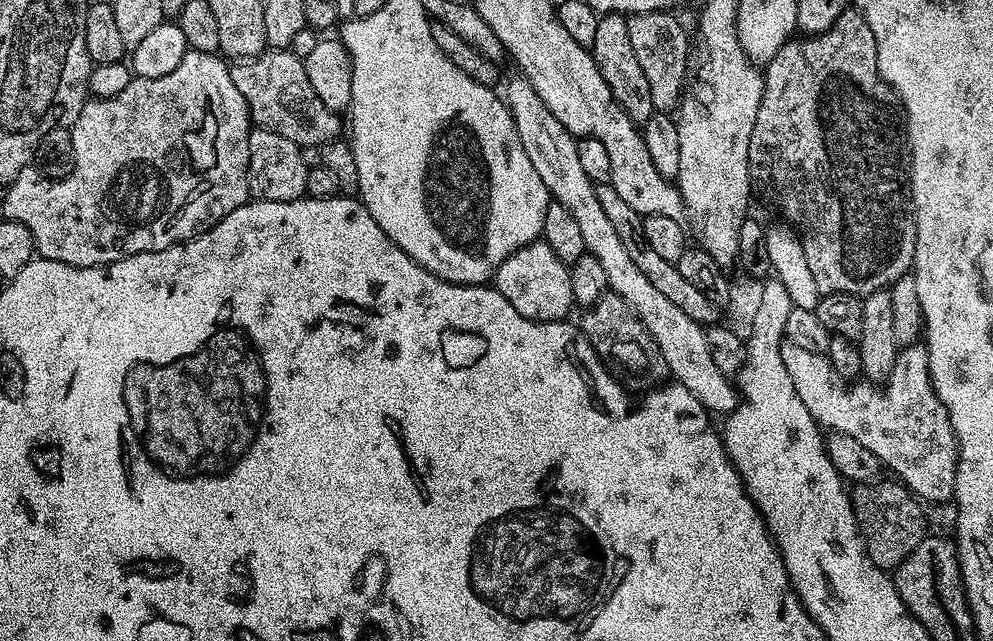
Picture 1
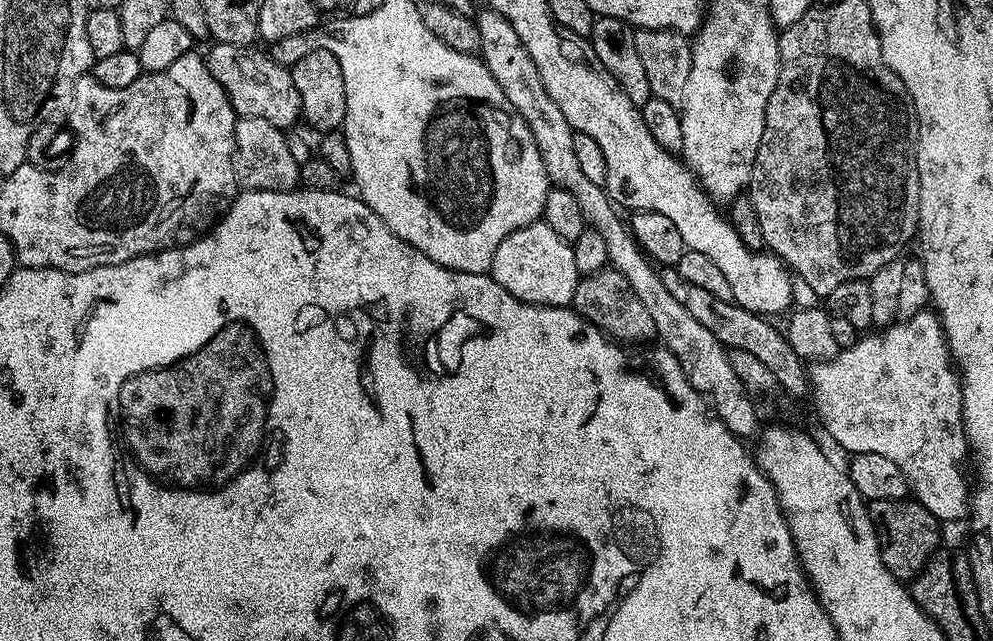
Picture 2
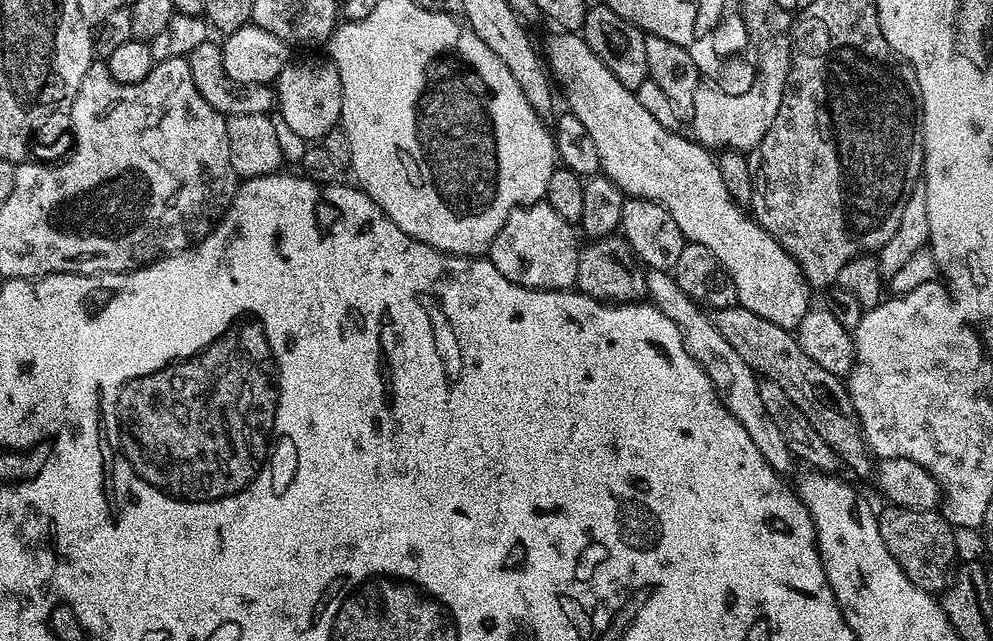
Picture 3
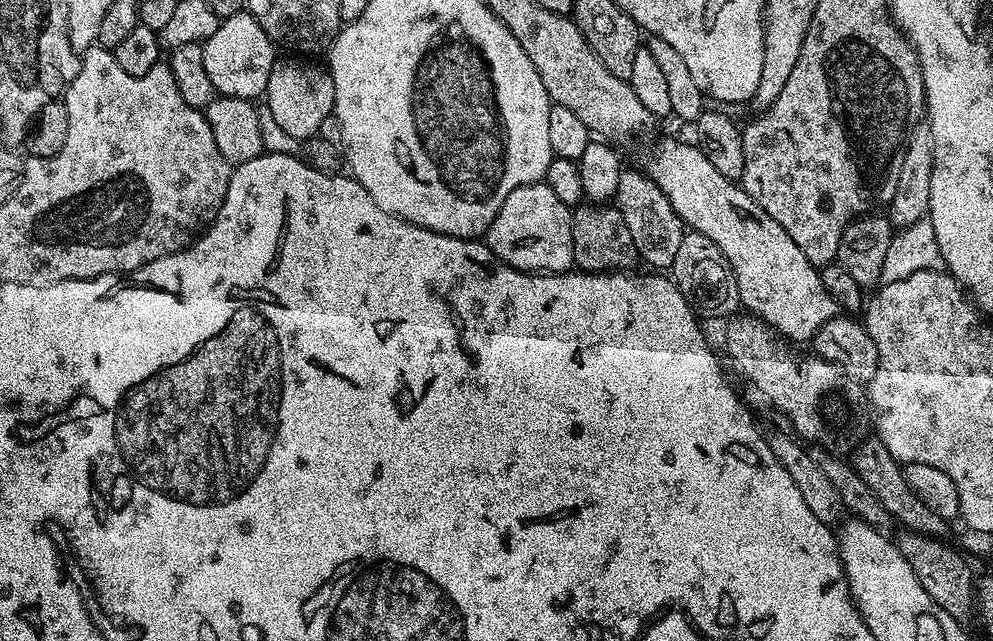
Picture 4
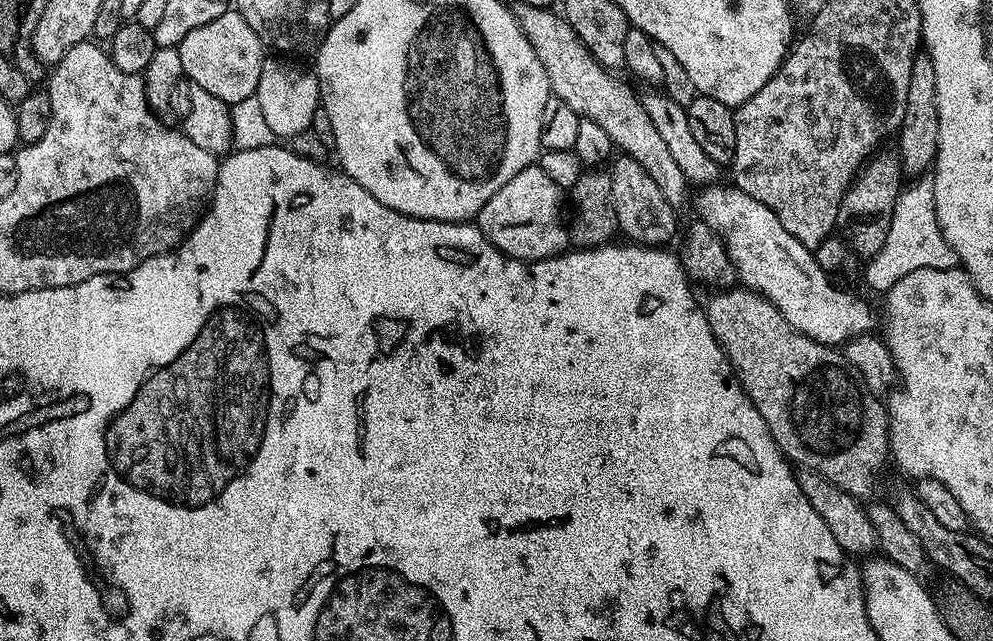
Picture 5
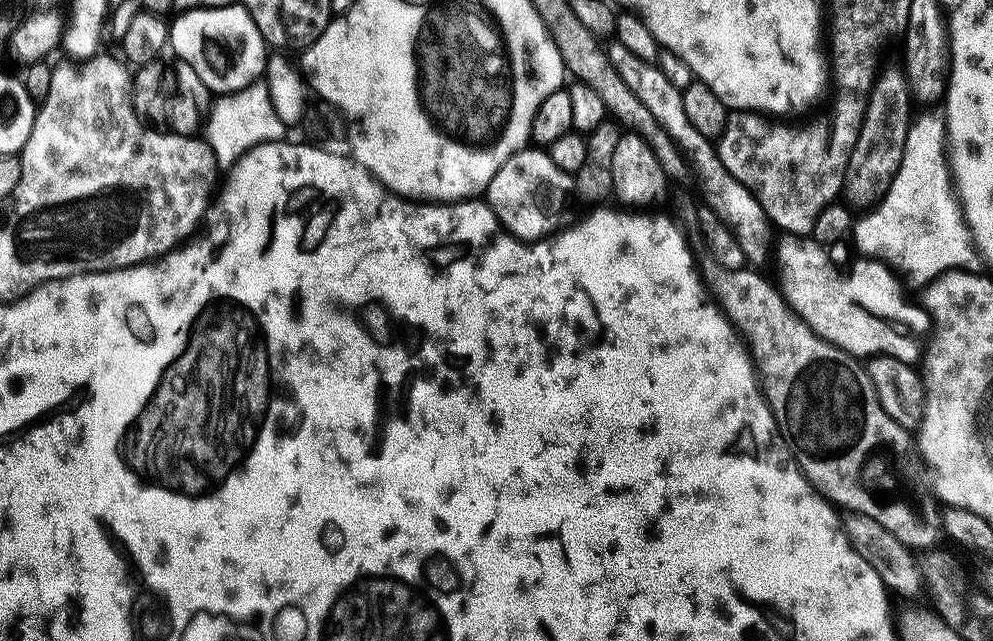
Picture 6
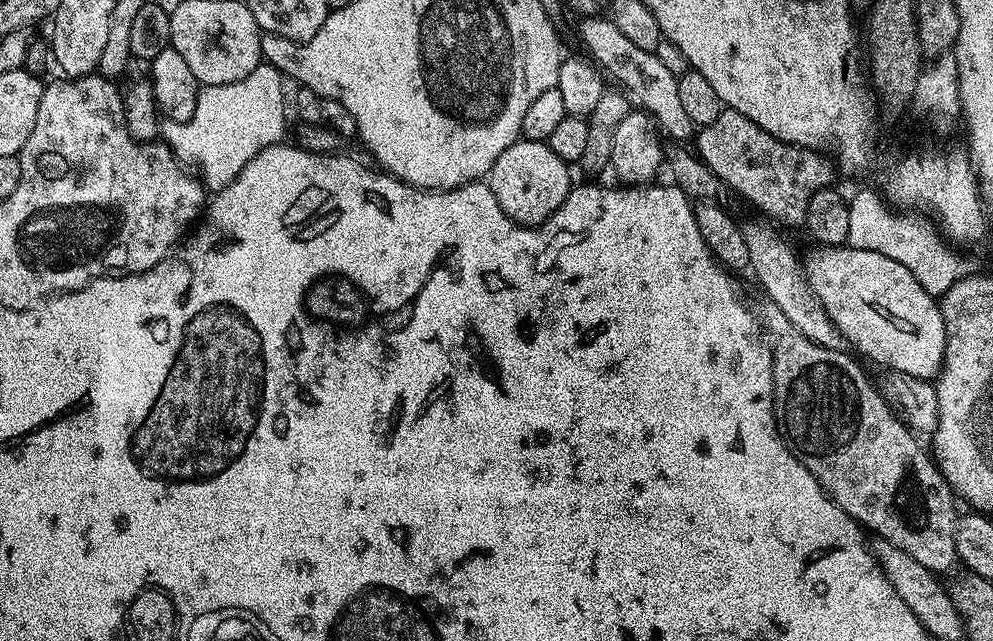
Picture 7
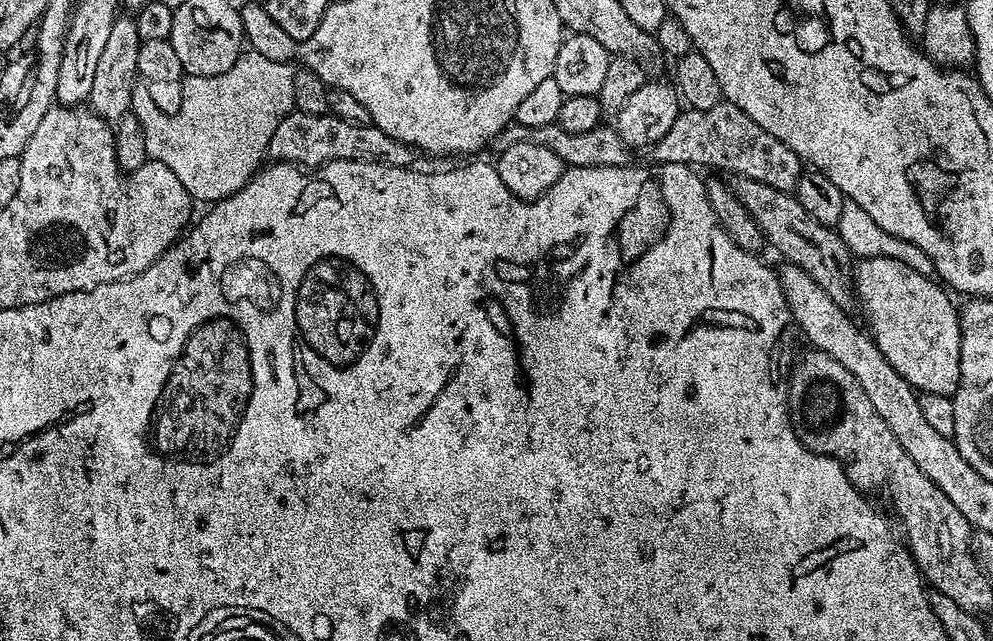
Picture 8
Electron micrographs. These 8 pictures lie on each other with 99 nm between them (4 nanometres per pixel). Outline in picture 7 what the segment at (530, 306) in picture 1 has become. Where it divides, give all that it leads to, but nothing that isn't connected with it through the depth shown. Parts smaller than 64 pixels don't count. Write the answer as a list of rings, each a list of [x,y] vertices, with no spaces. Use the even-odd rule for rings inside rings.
[[[543,140],[514,141],[492,163],[492,171],[486,177],[494,198],[498,198],[498,206],[511,220],[520,224],[535,226],[543,220],[549,220],[566,202],[569,192],[574,187],[574,179],[568,173],[569,165]]]

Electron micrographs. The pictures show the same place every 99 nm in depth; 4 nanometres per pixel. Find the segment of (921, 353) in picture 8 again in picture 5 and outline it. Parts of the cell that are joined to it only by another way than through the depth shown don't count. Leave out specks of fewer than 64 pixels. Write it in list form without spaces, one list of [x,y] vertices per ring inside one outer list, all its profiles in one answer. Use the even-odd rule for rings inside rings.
[[[708,186],[694,200],[694,210],[706,226],[723,238],[736,263],[739,283],[773,304],[802,334],[829,346],[844,346],[857,336],[873,331],[872,308],[860,296],[832,285],[833,277],[822,270],[813,249],[798,242],[786,226],[762,202],[750,198],[741,188]]]

